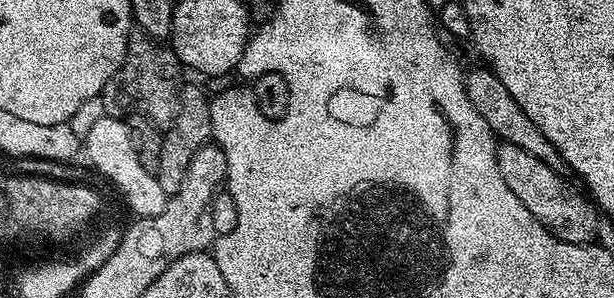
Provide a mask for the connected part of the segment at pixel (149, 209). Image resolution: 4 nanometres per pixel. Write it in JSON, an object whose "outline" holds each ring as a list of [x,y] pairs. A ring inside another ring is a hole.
{"outline":[[[104,114],[91,128],[85,131],[85,155],[91,158],[91,163],[123,194],[123,199],[136,212],[138,218],[148,219],[167,208],[168,196],[161,189],[156,175],[149,173],[145,165],[141,165],[137,157],[137,149],[133,138],[132,128],[126,127],[123,119],[115,119]]]}

